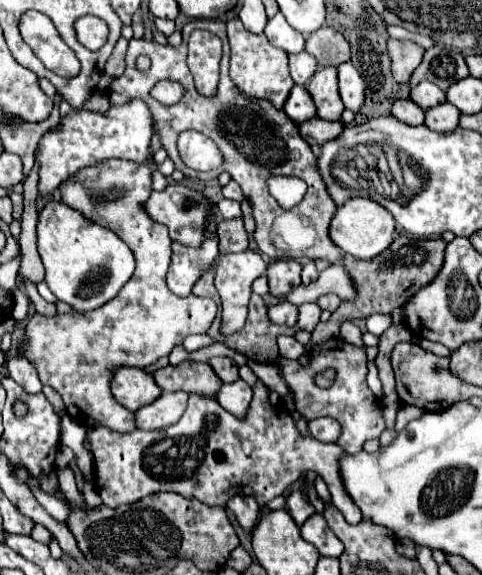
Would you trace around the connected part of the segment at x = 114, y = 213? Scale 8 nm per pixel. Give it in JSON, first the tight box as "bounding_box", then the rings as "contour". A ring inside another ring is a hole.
{"bounding_box":[23,154,217,434],"contour":[[[153,154],[149,158],[149,162],[145,162],[141,166],[137,166],[135,162],[129,162],[129,160],[109,160],[109,162],[99,162],[95,166],[87,166],[85,170],[79,170],[77,174],[73,174],[73,178],[67,178],[65,182],[61,182],[61,186],[59,186],[61,200],[67,202],[69,208],[79,210],[91,222],[121,236],[123,242],[135,254],[137,268],[135,268],[133,278],[123,286],[123,290],[117,294],[117,298],[113,298],[105,306],[101,306],[93,312],[83,312],[83,314],[69,312],[69,314],[57,314],[57,316],[49,316],[49,318],[35,314],[27,322],[27,328],[25,328],[27,346],[25,346],[23,354],[35,366],[41,384],[47,384],[61,394],[61,398],[67,406],[67,414],[75,416],[85,426],[105,426],[109,430],[123,432],[123,434],[135,430],[135,414],[129,412],[127,408],[123,408],[115,398],[111,398],[109,380],[111,380],[113,366],[125,364],[125,366],[145,368],[149,364],[157,362],[161,356],[169,356],[171,348],[181,344],[189,334],[207,332],[217,314],[217,304],[211,298],[199,297],[194,294],[184,298],[175,296],[165,286],[165,274],[167,274],[167,266],[171,260],[171,238],[169,238],[165,226],[161,226],[159,222],[153,222],[149,218],[149,214],[145,214],[145,208],[143,208],[145,198],[149,198],[149,194],[153,192],[153,188],[151,188],[153,166],[155,166]]]}

